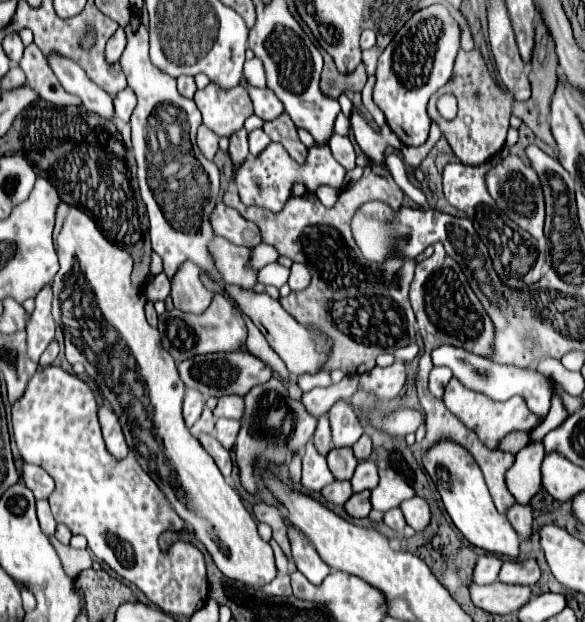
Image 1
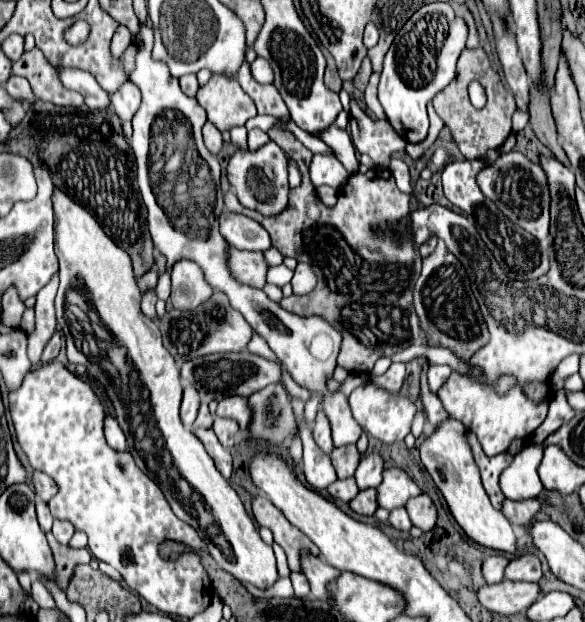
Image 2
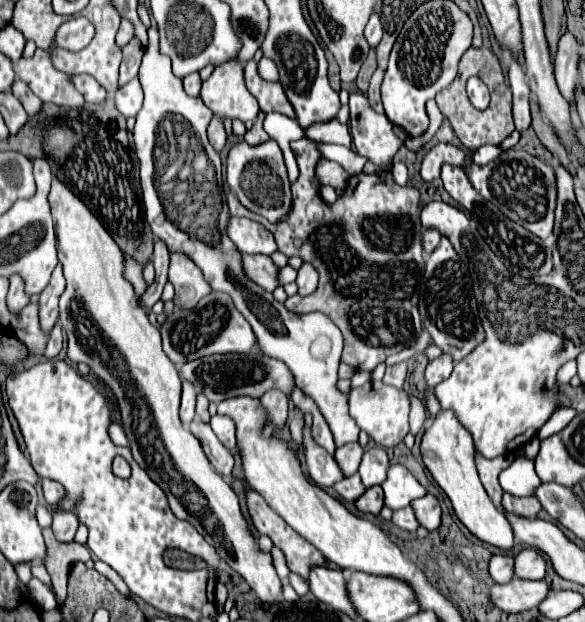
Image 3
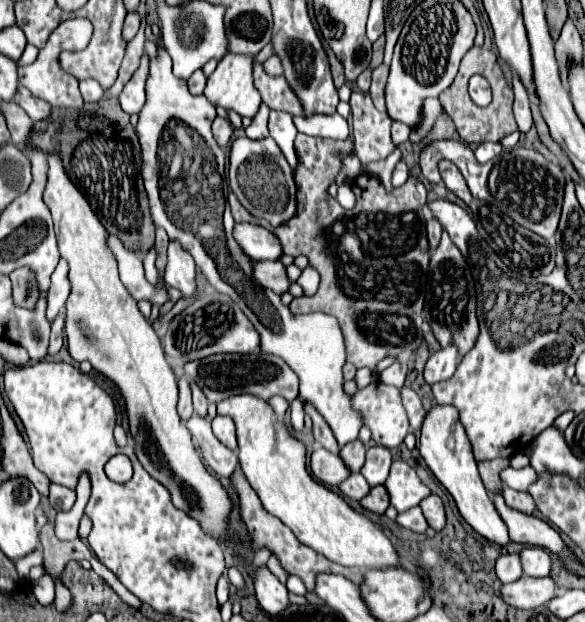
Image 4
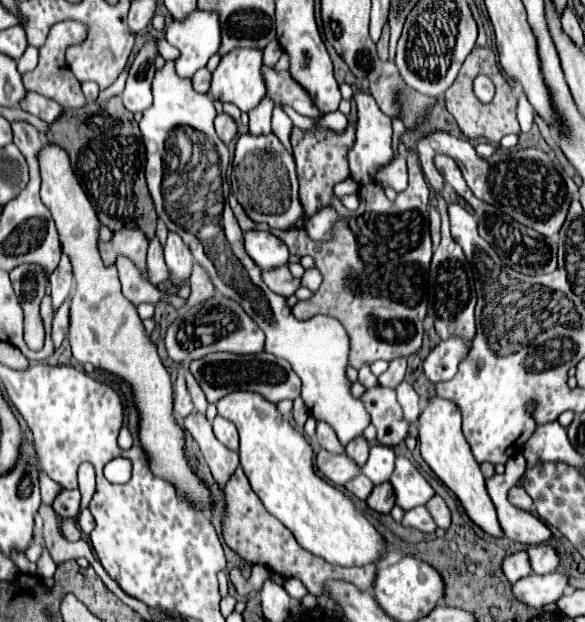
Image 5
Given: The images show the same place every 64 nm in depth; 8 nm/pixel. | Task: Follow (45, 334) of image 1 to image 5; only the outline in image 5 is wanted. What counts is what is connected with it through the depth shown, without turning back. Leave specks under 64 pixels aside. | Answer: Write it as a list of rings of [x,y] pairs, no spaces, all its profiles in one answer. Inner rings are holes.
[[[62,254],[62,260],[58,268],[50,274],[50,296],[52,296],[52,306],[54,310],[70,296],[74,284],[74,272],[72,272],[72,262],[68,260],[66,254]]]

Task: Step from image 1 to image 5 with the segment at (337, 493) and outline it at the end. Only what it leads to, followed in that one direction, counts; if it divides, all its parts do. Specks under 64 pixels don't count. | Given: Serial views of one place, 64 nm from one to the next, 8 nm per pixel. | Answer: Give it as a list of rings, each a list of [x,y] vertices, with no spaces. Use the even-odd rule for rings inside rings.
[[[358,474],[354,480],[350,480],[350,482],[346,484],[346,488],[348,488],[354,496],[358,496],[360,500],[366,500],[366,498],[370,496],[370,492],[374,490],[374,484],[372,484],[372,480],[368,480],[364,474]]]

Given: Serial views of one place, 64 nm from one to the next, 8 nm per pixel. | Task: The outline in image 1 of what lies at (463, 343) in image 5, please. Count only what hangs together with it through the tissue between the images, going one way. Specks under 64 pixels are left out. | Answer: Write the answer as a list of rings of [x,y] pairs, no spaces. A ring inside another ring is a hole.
[[[432,368],[432,372],[430,372],[430,392],[436,398],[442,398],[444,386],[448,384],[450,378],[452,378],[452,370],[450,368]]]

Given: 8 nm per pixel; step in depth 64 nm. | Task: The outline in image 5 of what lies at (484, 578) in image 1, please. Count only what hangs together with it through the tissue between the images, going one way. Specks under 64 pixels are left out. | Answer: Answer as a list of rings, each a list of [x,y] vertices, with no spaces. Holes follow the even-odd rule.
[[[516,552],[516,554],[506,556],[502,568],[504,568],[504,574],[506,574],[506,578],[510,582],[518,582],[520,578],[532,574],[532,566],[530,566],[528,552]]]

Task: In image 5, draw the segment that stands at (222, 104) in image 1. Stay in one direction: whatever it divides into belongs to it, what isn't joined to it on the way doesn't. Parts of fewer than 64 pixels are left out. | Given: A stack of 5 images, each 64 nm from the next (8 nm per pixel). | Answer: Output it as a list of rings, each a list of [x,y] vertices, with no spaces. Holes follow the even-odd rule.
[[[234,48],[222,56],[218,68],[212,74],[210,96],[220,102],[234,102],[242,112],[252,110],[266,96],[266,80],[262,76],[262,50],[260,48]]]

